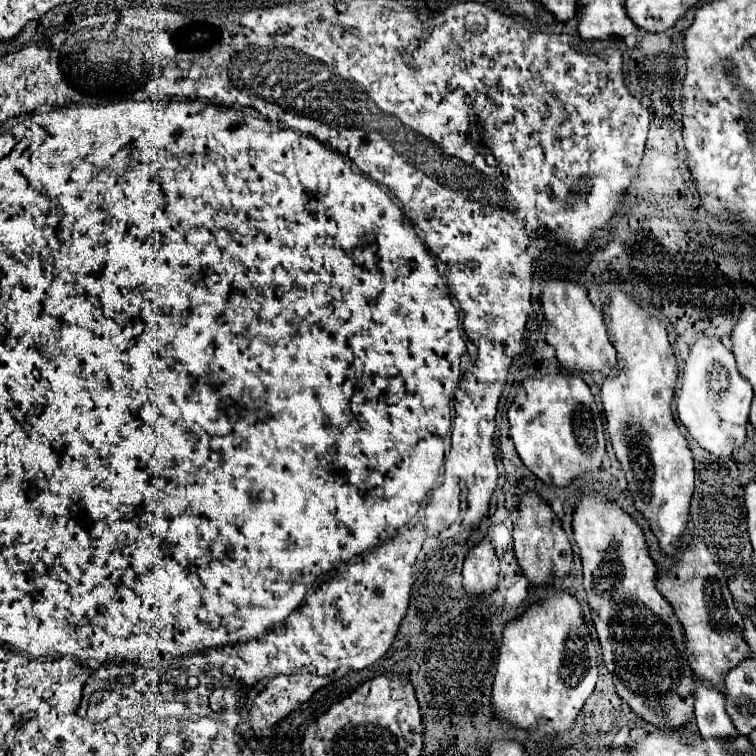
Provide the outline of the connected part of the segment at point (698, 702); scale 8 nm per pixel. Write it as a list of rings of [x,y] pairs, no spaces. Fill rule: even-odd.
[[[695,677],[695,721],[703,739],[733,739],[739,735],[725,711],[725,697]]]

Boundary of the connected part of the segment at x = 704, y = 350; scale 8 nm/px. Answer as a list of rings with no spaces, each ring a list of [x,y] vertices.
[[[701,337],[691,349],[681,371],[681,389],[677,393],[677,417],[689,435],[711,455],[729,459],[745,443],[749,407],[753,399],[751,385],[739,375],[733,353],[717,339]]]

